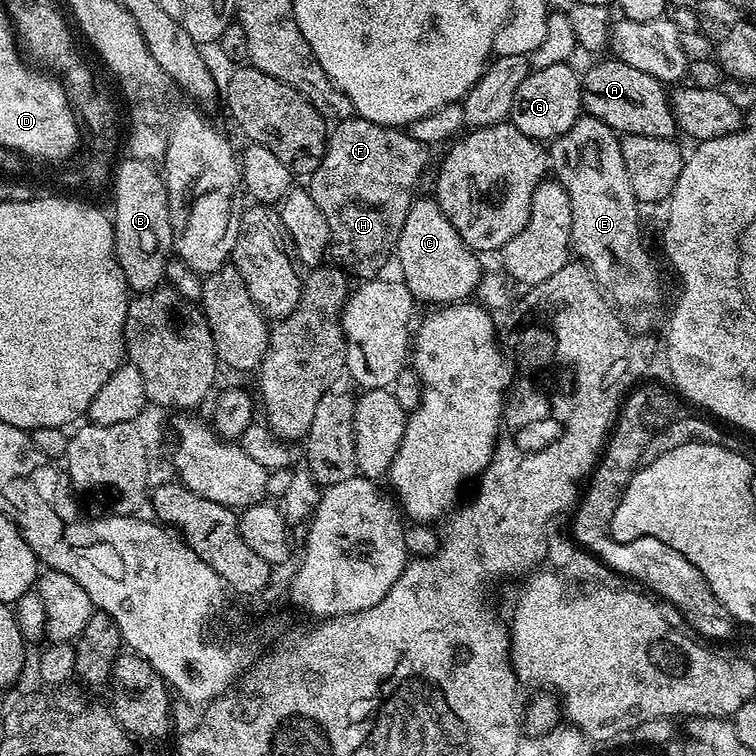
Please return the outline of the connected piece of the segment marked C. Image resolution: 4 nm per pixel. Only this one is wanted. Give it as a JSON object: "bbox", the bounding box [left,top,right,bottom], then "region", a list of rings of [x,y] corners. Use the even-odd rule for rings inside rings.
{"bbox":[394,198,482,306],"region":[[[416,198],[408,205],[406,222],[402,222],[402,234],[398,234],[394,249],[394,260],[400,263],[402,281],[421,305],[447,306],[467,301],[477,291],[482,277],[481,257],[466,246],[432,198]]]}

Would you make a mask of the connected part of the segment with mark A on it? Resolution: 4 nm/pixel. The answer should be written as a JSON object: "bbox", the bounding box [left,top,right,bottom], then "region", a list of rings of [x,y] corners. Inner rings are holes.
{"bbox":[580,59,678,139],"region":[[[607,59],[583,73],[580,94],[583,111],[606,122],[617,134],[673,139],[678,129],[669,93],[664,93],[665,85],[650,74],[642,74],[642,70],[634,70],[634,66],[626,66],[626,62]]]}

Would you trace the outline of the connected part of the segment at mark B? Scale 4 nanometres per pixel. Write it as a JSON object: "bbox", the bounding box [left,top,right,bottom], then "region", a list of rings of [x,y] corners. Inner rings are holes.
{"bbox":[114,158,172,294],"region":[[[127,158],[115,165],[114,189],[116,188],[116,216],[114,215],[114,246],[116,247],[116,261],[126,278],[129,289],[133,293],[143,294],[161,287],[165,279],[164,265],[170,257],[172,243],[172,215],[168,205],[168,188],[164,185],[163,175],[151,168],[149,161],[144,158]]]}

